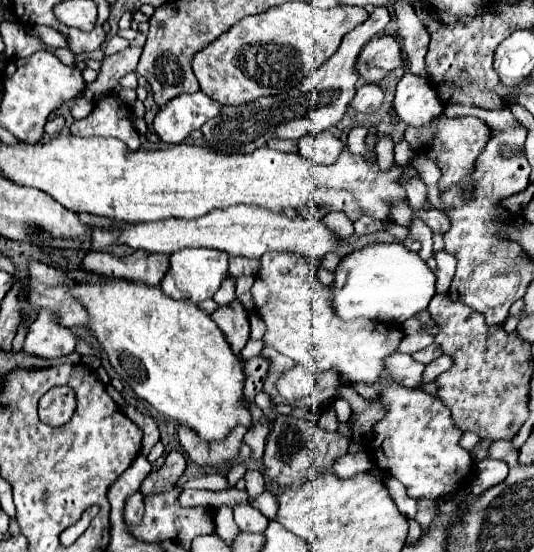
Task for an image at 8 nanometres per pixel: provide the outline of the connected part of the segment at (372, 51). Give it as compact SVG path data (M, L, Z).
M379 36L363 46L355 68L361 82L377 84L401 64L403 58L401 58L399 42L393 36Z

